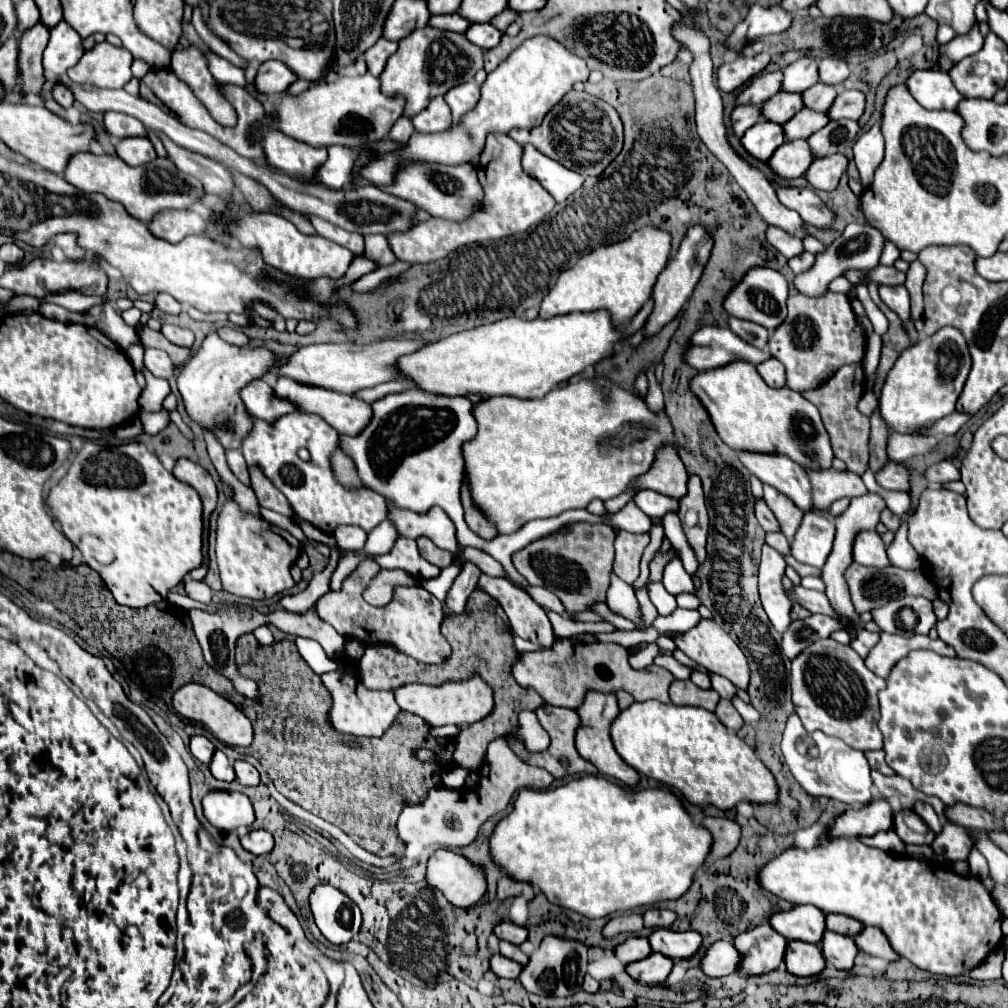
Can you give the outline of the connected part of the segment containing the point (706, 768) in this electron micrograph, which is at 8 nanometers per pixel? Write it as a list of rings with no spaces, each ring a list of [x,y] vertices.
[[[658,700],[634,702],[626,710],[620,710],[620,714],[612,720],[610,736],[612,736],[616,752],[622,756],[626,764],[646,774],[648,778],[654,778],[656,782],[662,782],[678,790],[692,804],[708,802],[720,810],[730,810],[740,800],[750,800],[758,804],[776,802],[778,788],[776,788],[776,780],[772,772],[766,770],[762,760],[756,756],[754,748],[750,748],[744,740],[740,740],[736,732],[728,730],[710,710],[696,708],[696,706],[662,704]]]

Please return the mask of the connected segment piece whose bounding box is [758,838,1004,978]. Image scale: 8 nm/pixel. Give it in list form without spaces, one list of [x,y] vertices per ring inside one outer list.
[[[836,838],[812,850],[788,848],[758,872],[760,884],[772,894],[792,904],[812,904],[822,912],[852,916],[864,926],[880,928],[896,954],[910,960],[914,966],[938,976],[962,976],[978,968],[986,956],[1002,944],[1002,914],[990,890],[974,876],[960,876],[952,870],[936,868],[930,862],[892,856],[886,850],[870,848],[860,840]]]

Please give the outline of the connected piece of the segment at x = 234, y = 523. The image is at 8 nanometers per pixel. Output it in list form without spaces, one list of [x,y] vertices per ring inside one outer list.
[[[228,500],[218,514],[216,526],[216,562],[224,590],[252,600],[264,600],[276,592],[284,592],[294,586],[290,566],[300,556],[301,543],[295,539],[288,544],[282,532],[256,514],[240,514],[236,502]]]

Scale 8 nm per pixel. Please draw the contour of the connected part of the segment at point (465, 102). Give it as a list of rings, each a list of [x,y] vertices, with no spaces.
[[[474,80],[464,82],[464,84],[460,84],[460,86],[454,86],[454,88],[452,88],[450,92],[446,92],[446,96],[444,96],[446,104],[448,104],[450,110],[452,110],[454,122],[460,120],[462,114],[466,114],[468,110],[472,110],[472,108],[476,106],[478,98],[480,98],[480,86],[478,86]]]

